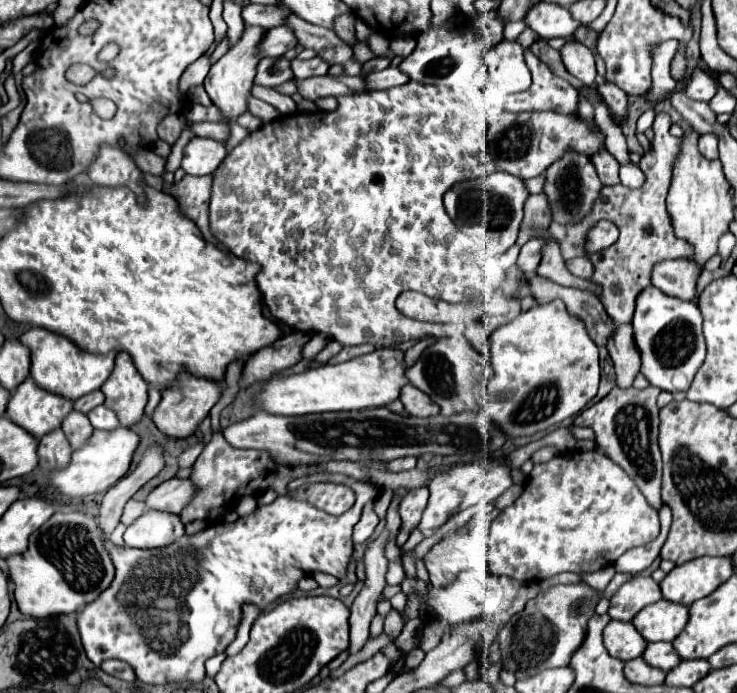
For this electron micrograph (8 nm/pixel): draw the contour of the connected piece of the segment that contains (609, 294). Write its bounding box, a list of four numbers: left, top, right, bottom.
[549,112,691,322]

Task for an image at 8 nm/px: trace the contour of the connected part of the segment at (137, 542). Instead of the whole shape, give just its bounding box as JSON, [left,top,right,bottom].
[125,512,185,548]

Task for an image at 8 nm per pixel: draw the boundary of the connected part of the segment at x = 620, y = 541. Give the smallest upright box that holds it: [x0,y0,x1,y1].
[489,450,659,582]

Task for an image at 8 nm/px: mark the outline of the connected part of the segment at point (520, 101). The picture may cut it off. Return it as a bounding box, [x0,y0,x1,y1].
[505,48,579,116]

